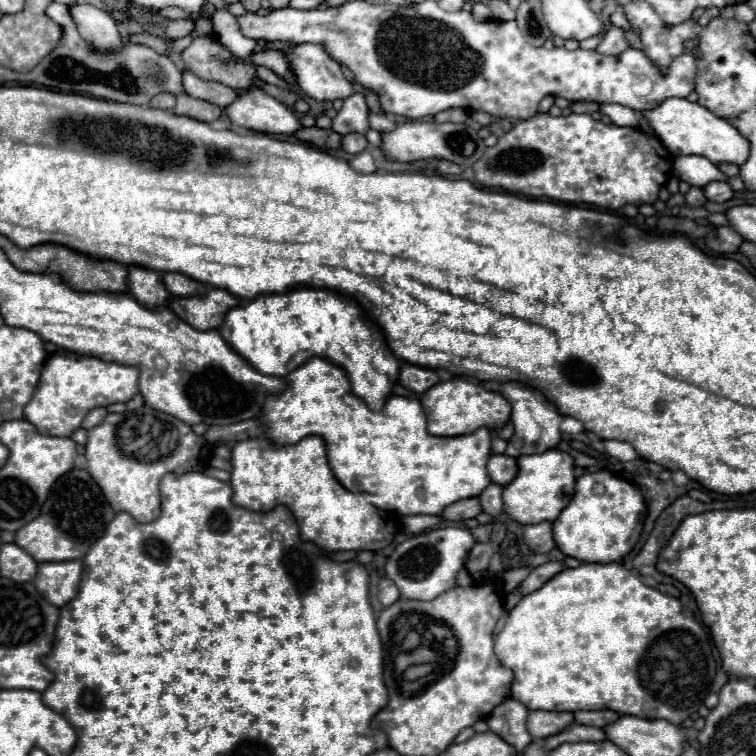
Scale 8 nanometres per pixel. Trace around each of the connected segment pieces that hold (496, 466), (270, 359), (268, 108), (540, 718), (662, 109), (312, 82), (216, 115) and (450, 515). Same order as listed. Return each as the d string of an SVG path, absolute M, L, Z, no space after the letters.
M492 455L488 461L488 475L496 485L508 485L516 475L516 459L508 455Z
M296 289L284 295L258 297L246 305L234 307L228 311L220 335L256 371L272 377L286 377L290 371L294 371L314 355L328 359L336 367L344 369L348 381L352 381L352 393L356 393L356 397L360 397L372 409L380 409L380 405L384 405L384 397L392 397L394 383L398 383L400 361L388 349L382 333L364 317L362 309L352 299L328 289Z
M262 87L242 91L240 97L224 109L236 127L268 135L294 135L302 129L296 113L270 97Z
M530 711L528 713L528 733L534 739L550 737L572 723L574 723L572 713L556 713L556 711Z
M666 99L656 109L644 111L644 117L672 155L702 155L714 165L732 163L738 167L748 159L750 141L730 121L716 117L710 109L698 103L688 99Z
M302 43L286 53L298 87L312 99L346 99L356 87L342 75L340 65L328 55L324 45Z
M178 95L176 97L176 107L172 109L172 113L186 115L186 117L210 123L210 121L220 119L222 109L208 103L208 101L202 101L202 99L194 99L194 97L188 97L188 95Z
M476 497L472 499L462 499L462 501L456 501L452 505L448 505L444 511L442 511L442 519L446 521L452 521L452 523L458 523L458 521L466 521L466 519L472 519L480 513L480 501Z

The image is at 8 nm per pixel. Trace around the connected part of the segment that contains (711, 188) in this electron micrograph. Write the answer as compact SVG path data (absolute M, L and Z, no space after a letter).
M724 181L708 183L708 185L704 187L704 193L706 193L706 197L708 197L710 201L716 201L716 203L724 203L724 201L728 201L728 199L734 197L732 187L730 187L728 183L724 183Z

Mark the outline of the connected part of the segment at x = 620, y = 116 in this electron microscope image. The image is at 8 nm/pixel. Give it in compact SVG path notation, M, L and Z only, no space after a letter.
M602 105L600 109L616 125L622 125L622 127L638 127L638 115L630 107L624 107L624 105Z

